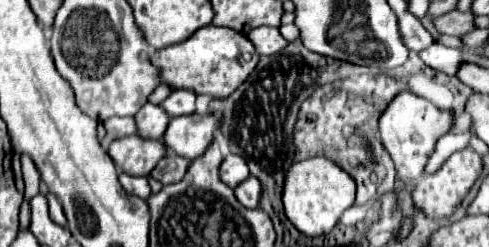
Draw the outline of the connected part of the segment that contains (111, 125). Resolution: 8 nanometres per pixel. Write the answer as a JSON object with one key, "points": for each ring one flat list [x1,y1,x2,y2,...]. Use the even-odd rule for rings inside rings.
{"points":[[127,116,127,118,109,118,103,122,103,126,107,128,107,134,109,138,123,138,123,136,131,136,137,132,137,126,135,126,135,118,133,116]]}

